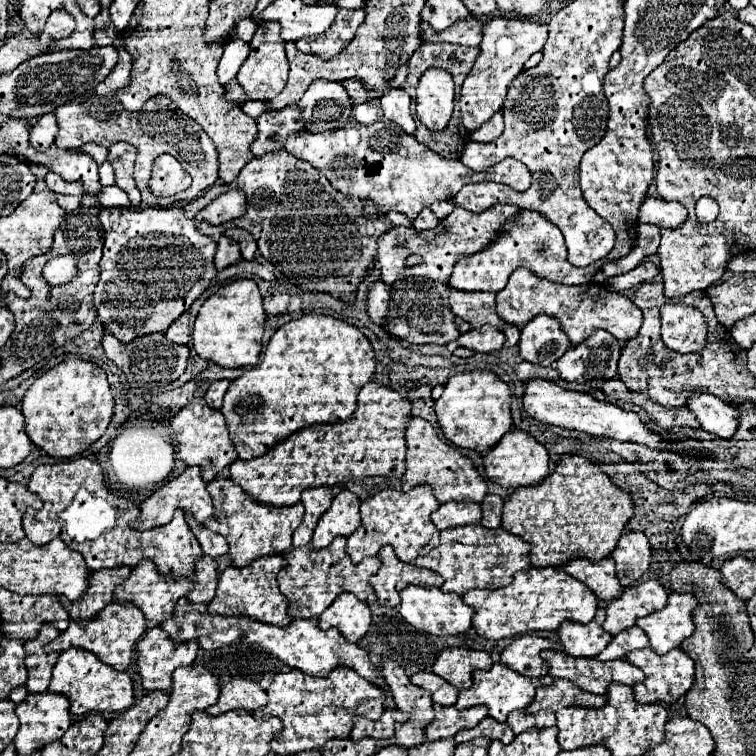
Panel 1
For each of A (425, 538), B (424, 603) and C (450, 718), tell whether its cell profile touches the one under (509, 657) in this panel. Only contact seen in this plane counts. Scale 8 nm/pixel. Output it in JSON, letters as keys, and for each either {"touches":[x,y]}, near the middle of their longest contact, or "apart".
{"A":"apart","B":"apart","C":"apart"}

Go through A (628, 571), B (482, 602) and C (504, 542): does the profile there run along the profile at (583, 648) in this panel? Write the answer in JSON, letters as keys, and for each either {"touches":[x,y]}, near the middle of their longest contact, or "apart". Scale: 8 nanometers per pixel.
{"A":"apart","B":{"touches":[579,622]},"C":"apart"}

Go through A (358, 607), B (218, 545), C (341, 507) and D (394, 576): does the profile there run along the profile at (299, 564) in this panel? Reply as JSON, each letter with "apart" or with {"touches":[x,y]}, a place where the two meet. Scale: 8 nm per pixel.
{"A":{"touches":[337,596]},"B":"apart","C":{"touches":[329,544]},"D":{"touches":[370,584]}}

